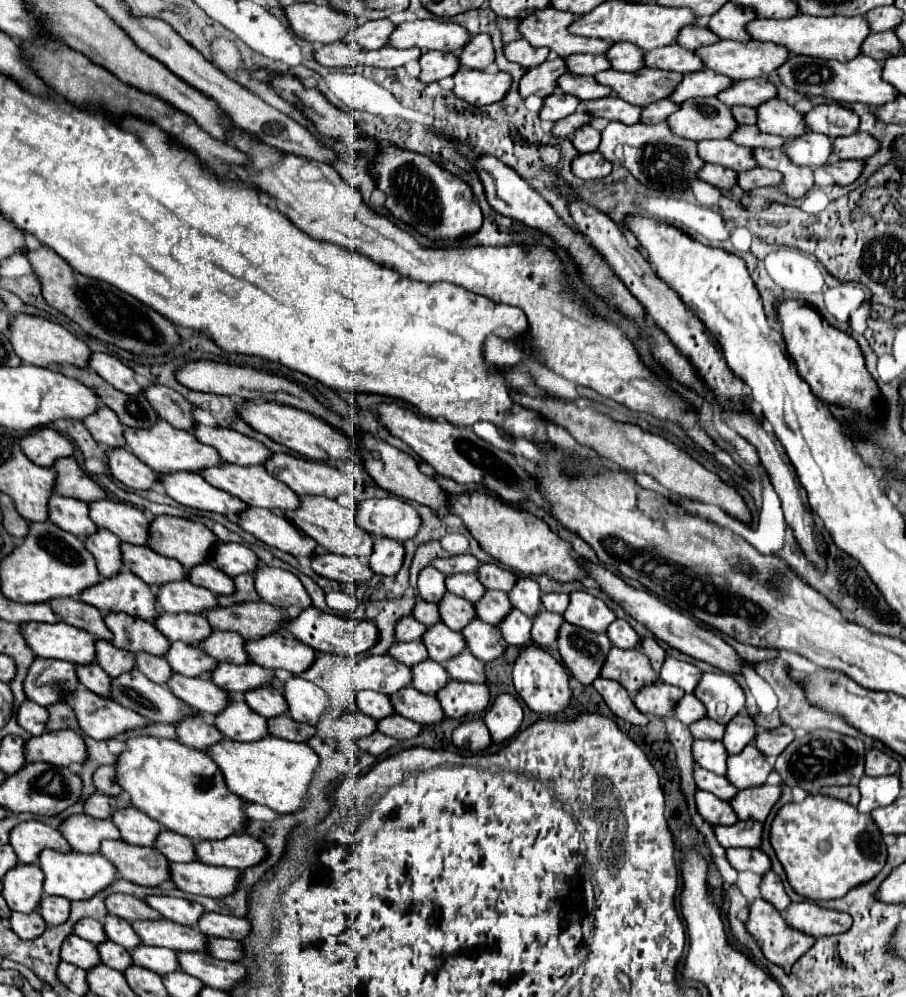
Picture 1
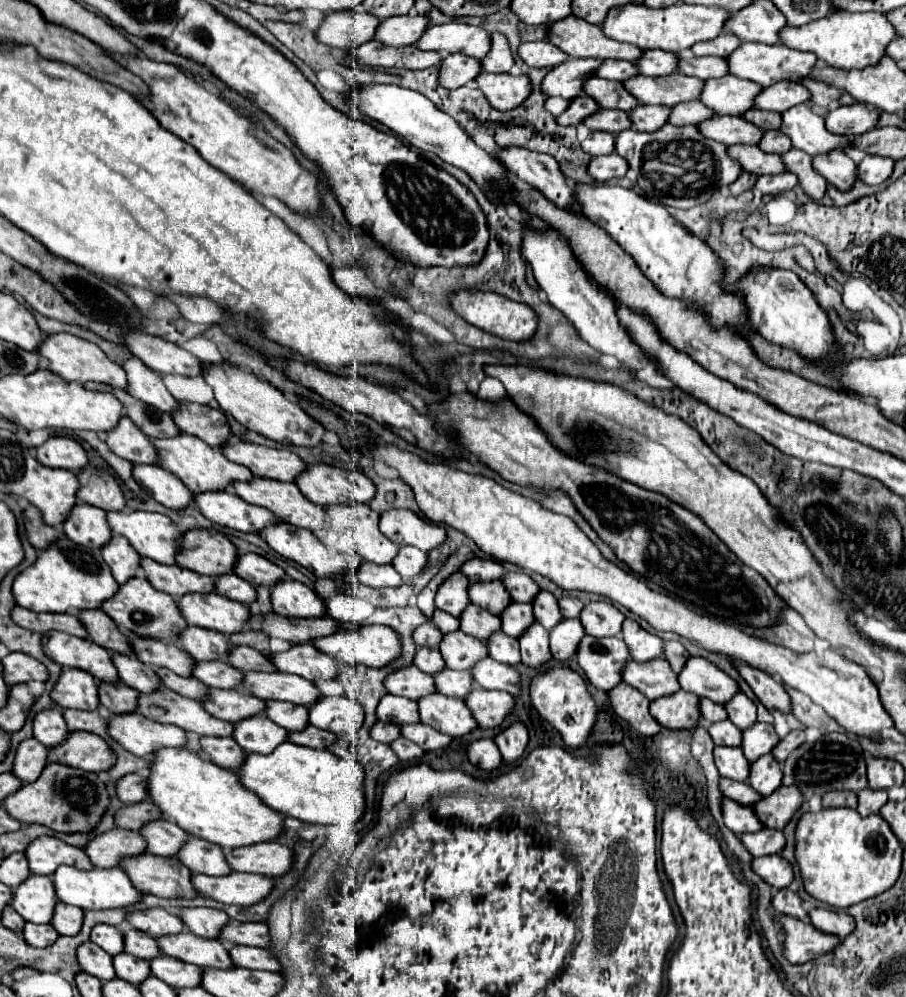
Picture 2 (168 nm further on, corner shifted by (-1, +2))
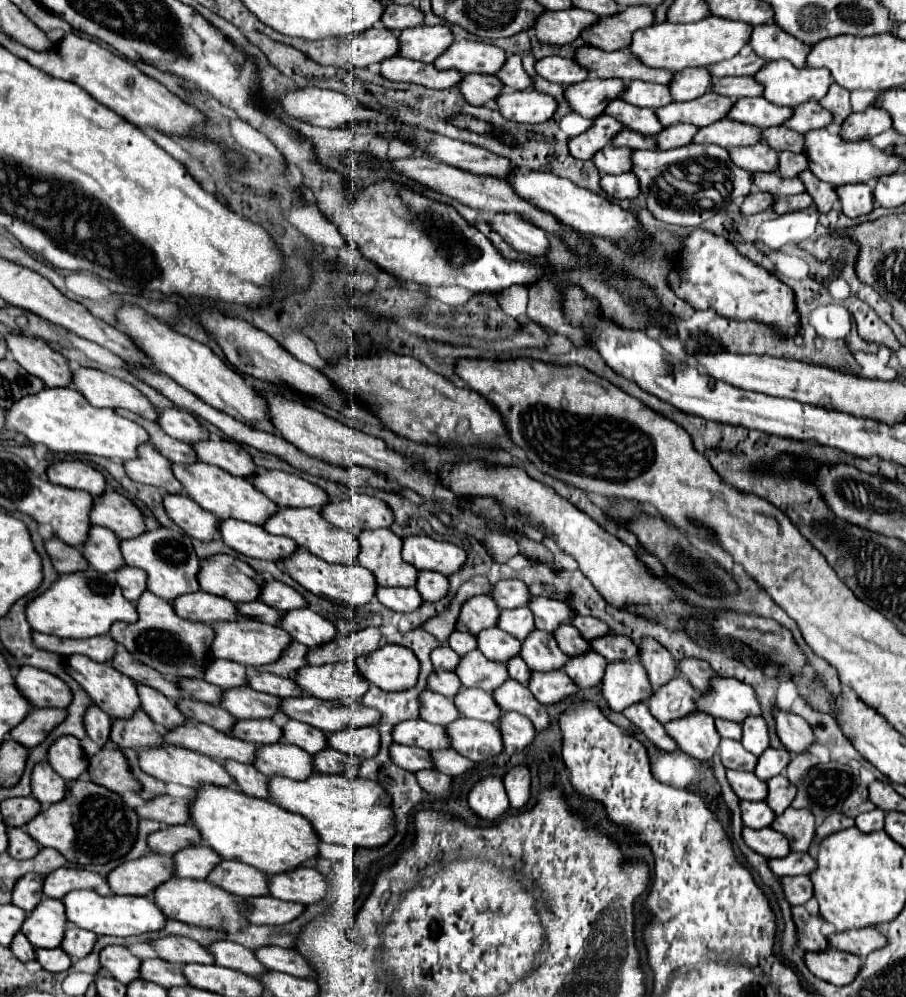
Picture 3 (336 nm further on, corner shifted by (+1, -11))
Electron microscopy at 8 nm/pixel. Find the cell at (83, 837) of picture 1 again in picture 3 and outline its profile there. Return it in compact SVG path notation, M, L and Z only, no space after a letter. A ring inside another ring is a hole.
M148 854L136 860L120 860L120 864L106 874L106 882L114 894L130 896L150 896L156 886L166 882L172 876L172 862L166 854Z

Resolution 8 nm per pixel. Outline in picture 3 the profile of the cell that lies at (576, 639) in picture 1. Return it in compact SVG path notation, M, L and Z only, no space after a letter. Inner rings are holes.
M640 660L634 662L608 662L600 690L614 712L622 712L626 706L646 700L652 694L646 670Z

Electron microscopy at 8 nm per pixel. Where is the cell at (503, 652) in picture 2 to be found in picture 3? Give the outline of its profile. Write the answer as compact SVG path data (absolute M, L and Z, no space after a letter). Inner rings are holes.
M520 656L510 658L510 660L506 662L506 668L508 668L508 676L510 676L510 678L514 678L514 680L518 680L518 682L522 682L522 684L528 682L530 670L528 670L526 662L524 662Z

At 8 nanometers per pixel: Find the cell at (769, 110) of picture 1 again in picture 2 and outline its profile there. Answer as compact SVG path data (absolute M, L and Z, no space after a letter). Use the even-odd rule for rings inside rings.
M798 105L790 113L782 113L782 131L790 137L792 145L808 155L824 155L834 149L846 151L852 143L850 137L826 131L824 117L816 115L808 105Z

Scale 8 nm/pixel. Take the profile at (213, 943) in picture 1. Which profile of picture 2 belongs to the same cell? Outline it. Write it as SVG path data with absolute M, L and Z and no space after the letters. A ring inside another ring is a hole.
M234 945L230 949L230 957L234 965L246 967L246 969L260 969L260 971L272 971L282 973L282 965L276 959L276 955L268 949L258 947L246 947L246 945Z

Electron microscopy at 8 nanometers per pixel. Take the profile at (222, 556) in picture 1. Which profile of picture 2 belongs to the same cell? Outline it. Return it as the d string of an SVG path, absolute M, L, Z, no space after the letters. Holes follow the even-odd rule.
M254 553L240 555L236 561L236 567L234 567L234 573L238 577L246 579L254 587L258 587L258 585L274 587L278 581L282 581L286 577L284 569L280 569L278 565L270 563L268 559L260 557L260 555L254 555Z

